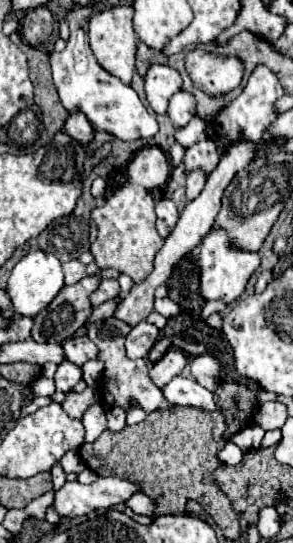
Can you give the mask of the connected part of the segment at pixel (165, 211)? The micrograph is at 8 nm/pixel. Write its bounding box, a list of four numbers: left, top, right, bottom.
[155,198,179,238]

